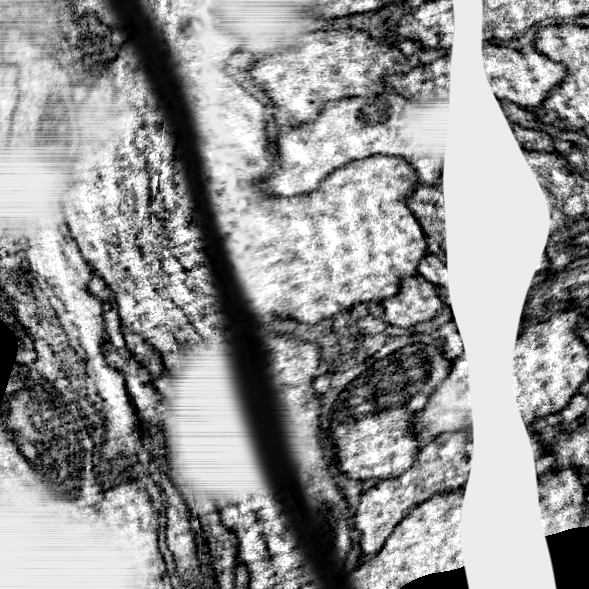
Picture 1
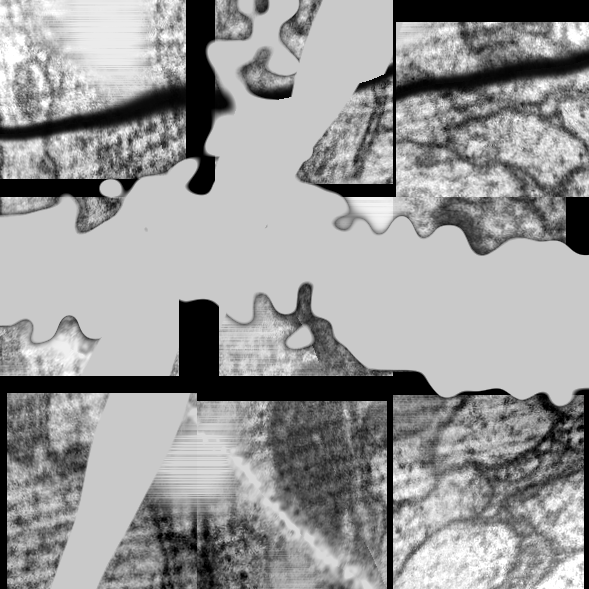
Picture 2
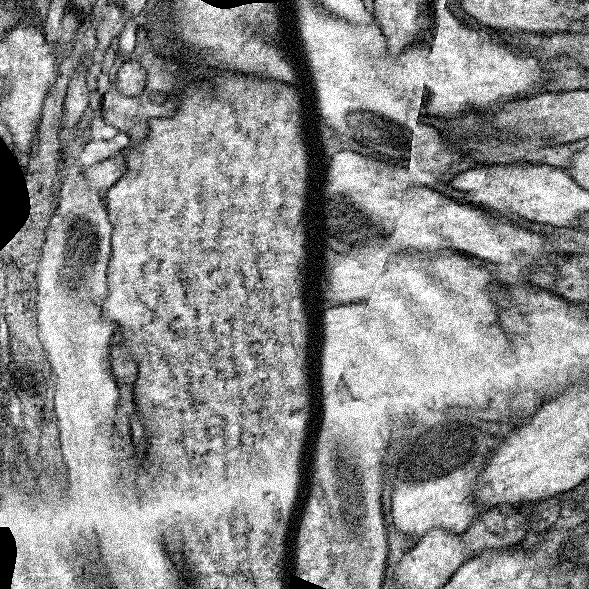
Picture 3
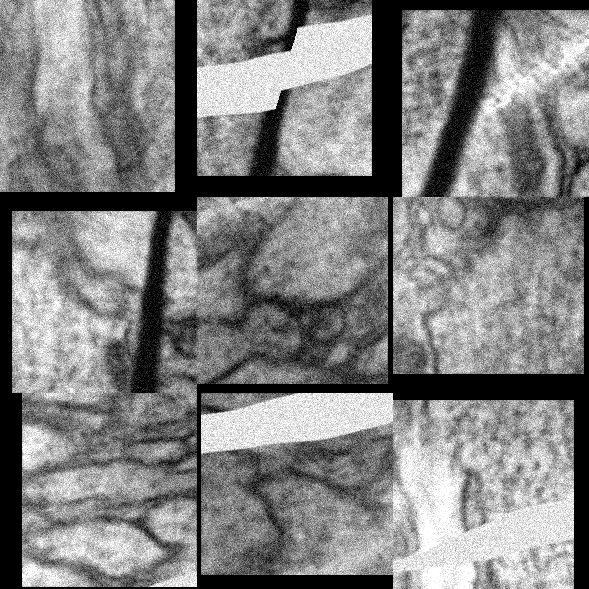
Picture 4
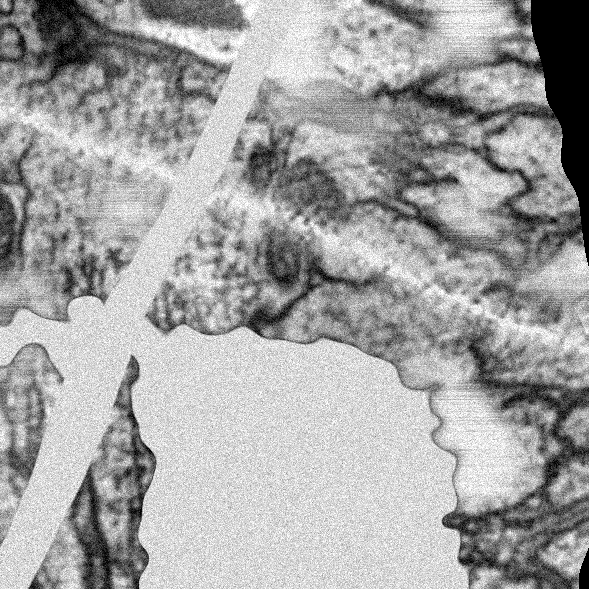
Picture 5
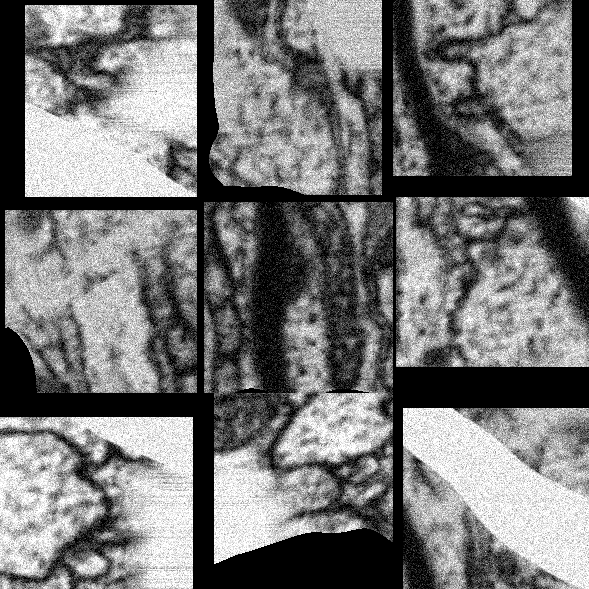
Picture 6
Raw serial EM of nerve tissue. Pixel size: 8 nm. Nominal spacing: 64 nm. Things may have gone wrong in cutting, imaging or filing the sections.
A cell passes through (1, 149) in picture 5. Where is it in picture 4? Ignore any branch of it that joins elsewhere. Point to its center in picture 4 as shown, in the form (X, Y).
(435, 293)

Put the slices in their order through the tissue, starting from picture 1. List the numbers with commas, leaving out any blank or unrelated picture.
1, 2, 6, 4, 3, 5

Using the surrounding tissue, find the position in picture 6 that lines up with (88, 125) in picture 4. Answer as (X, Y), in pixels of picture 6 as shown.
(335, 69)

